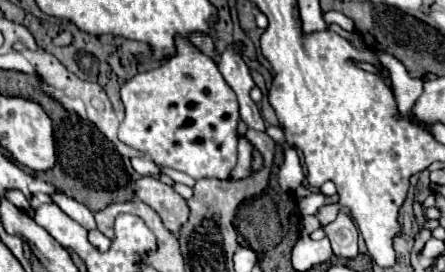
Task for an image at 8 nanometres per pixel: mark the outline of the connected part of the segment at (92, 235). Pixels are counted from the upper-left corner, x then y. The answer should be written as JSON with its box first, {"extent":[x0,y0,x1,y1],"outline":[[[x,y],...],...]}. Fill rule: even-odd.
{"extent":[88,229,110,253],"outline":[[[98,229],[88,231],[88,241],[90,241],[98,251],[102,251],[102,253],[110,249],[110,239],[108,239],[108,237],[104,237]]]}

